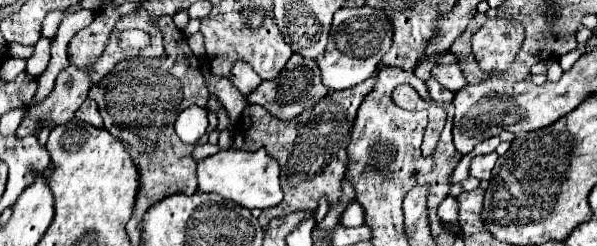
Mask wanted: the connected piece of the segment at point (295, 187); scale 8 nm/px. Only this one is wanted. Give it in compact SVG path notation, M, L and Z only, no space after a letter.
M376 76L364 80L364 84L358 84L356 88L348 88L344 92L330 92L328 96L324 96L324 100L320 100L320 104L316 104L316 108L302 112L294 120L278 120L264 106L256 104L244 108L242 118L236 126L236 134L242 140L242 148L244 150L266 148L270 156L276 156L282 168L280 180L284 198L276 208L262 210L258 218L262 228L266 228L272 218L288 216L296 210L314 212L322 196L328 196L330 208L332 204L336 204L336 200L340 200L340 180L344 178L346 170L346 148L350 144L356 110L360 108L364 96L372 92L374 84Z

